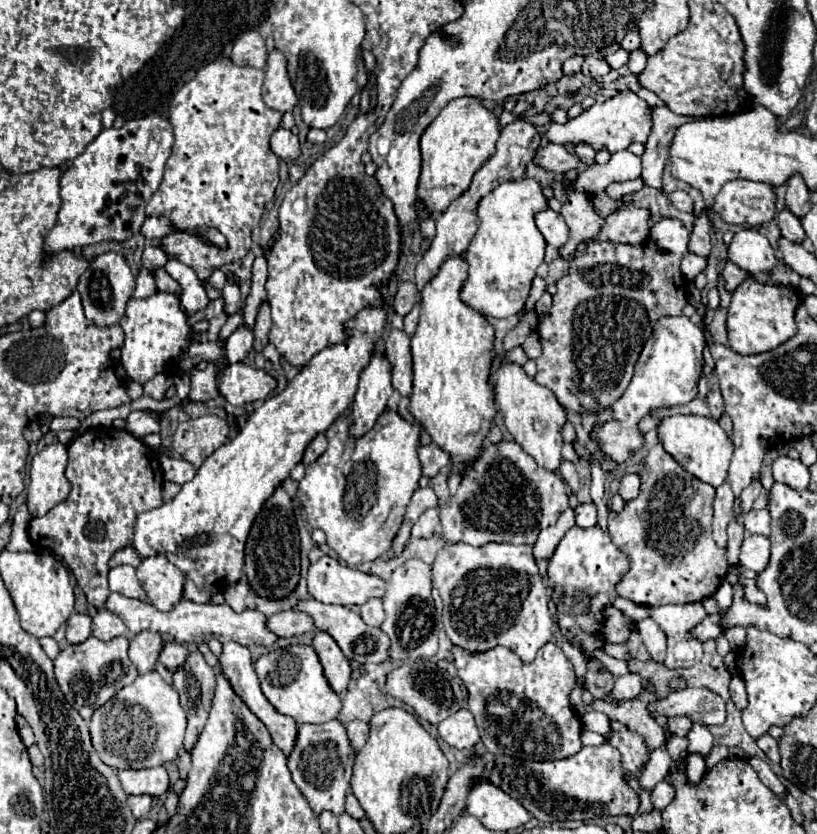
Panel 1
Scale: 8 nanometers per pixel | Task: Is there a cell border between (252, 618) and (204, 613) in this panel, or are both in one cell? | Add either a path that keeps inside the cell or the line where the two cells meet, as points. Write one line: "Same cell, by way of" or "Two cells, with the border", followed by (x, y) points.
Same cell, by way of (221, 617)

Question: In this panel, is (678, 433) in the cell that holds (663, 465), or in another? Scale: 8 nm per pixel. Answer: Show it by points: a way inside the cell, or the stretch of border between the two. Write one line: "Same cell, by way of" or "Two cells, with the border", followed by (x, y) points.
Two cells, with the border (659, 443), (663, 445), (664, 451), (671, 455), (689, 474), (695, 476), (698, 481), (710, 484), (716, 489)

